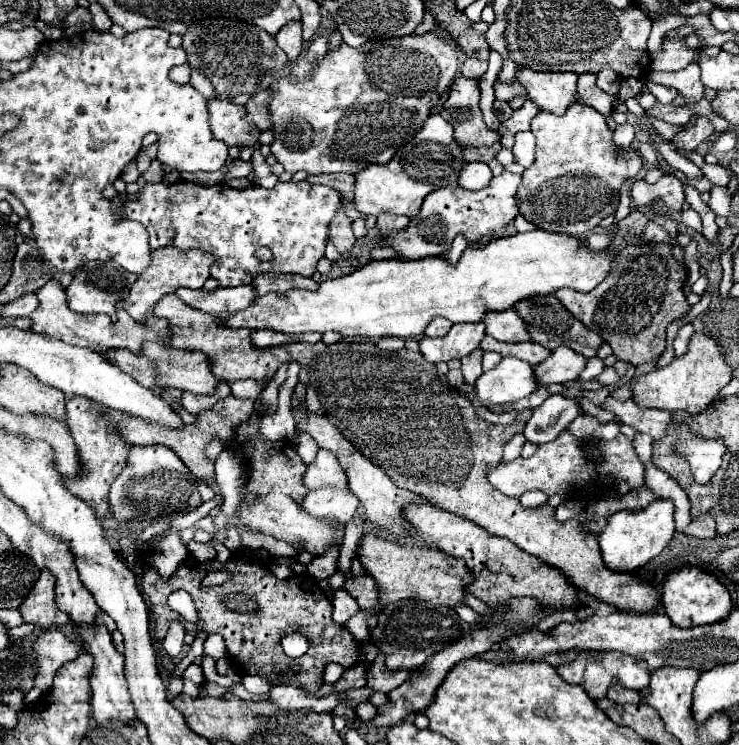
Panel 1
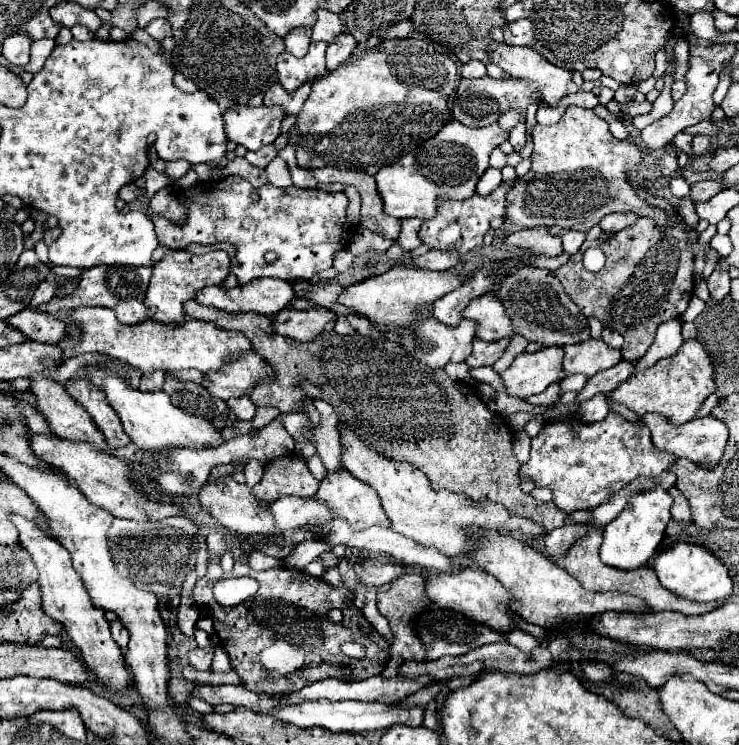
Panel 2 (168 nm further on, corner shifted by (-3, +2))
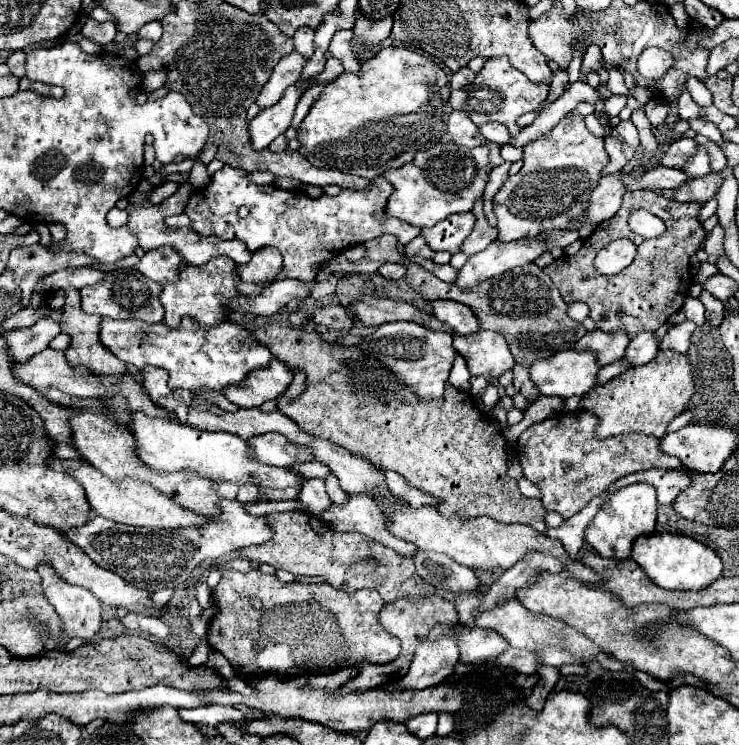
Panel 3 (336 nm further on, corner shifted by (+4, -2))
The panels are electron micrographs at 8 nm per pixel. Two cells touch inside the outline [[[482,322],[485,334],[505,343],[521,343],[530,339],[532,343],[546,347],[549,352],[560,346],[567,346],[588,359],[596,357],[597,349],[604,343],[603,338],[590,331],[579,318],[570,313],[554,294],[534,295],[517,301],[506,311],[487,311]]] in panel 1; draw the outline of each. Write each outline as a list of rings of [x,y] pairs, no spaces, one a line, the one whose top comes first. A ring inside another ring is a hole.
[[[554,294],[534,295],[522,299],[522,301],[517,301],[512,309],[515,309],[523,319],[528,331],[528,338],[532,343],[546,347],[549,352],[557,347],[567,346],[590,359],[596,357],[597,349],[604,343],[602,337],[590,331],[579,318],[575,318]]]
[[[515,309],[506,311],[487,311],[482,322],[485,334],[505,343],[527,341],[528,331],[521,316]]]

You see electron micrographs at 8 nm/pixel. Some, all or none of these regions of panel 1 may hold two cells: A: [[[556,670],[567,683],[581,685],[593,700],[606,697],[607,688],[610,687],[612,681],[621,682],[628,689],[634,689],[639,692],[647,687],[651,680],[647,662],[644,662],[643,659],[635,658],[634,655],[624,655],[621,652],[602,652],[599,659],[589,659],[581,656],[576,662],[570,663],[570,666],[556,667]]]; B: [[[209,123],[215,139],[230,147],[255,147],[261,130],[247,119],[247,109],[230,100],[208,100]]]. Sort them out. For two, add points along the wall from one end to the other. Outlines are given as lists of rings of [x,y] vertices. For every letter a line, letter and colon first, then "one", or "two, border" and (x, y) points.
A: one
B: one

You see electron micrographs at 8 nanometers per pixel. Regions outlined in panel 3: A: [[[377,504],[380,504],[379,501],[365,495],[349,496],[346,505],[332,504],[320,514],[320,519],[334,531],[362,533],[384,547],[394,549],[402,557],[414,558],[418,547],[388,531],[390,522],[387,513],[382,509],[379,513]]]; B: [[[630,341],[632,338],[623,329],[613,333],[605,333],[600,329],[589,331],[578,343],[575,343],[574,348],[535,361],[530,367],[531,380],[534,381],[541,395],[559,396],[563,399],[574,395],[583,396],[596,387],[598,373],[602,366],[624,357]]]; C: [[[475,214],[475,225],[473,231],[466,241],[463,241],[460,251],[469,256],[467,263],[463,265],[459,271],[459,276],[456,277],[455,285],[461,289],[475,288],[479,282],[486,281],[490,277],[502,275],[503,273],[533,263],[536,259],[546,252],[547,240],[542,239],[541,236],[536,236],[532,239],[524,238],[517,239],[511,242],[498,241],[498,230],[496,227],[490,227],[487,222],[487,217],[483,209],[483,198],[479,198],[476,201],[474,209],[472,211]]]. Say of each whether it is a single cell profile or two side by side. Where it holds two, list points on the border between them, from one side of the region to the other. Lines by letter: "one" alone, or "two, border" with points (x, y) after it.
A: one
B: two, border (573, 349), (595, 352), (597, 354), (597, 362), (601, 366)
C: two, border (496, 240), (489, 242), (481, 250), (469, 256)

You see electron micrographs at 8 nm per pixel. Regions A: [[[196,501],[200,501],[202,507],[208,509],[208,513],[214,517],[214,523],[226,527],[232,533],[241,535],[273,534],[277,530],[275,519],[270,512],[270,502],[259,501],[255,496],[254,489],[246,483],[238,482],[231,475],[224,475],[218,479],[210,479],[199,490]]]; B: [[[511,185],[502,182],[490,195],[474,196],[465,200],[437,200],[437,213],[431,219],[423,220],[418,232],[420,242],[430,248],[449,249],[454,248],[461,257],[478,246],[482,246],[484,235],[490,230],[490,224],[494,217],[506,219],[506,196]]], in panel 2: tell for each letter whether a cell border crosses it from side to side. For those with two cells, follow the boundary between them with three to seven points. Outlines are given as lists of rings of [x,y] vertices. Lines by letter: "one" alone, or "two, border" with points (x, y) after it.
A: one
B: one

